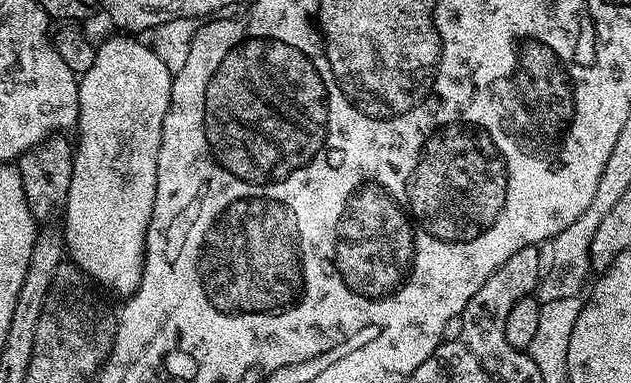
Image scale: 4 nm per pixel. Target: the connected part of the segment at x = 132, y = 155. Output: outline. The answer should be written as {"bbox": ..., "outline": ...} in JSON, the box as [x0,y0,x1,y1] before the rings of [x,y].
{"bbox":[64,35,174,299],"outline":[[[134,35],[118,36],[122,37],[110,37],[103,45],[97,46],[96,59],[92,63],[92,67],[88,67],[88,71],[78,77],[78,124],[76,126],[78,141],[76,140],[74,145],[72,183],[68,187],[68,199],[64,210],[64,218],[66,217],[64,236],[69,260],[82,269],[91,282],[97,283],[103,290],[105,290],[104,288],[111,289],[112,292],[119,293],[119,298],[125,299],[138,290],[142,278],[142,264],[146,258],[146,232],[148,231],[148,223],[152,219],[152,207],[156,203],[156,171],[160,155],[160,135],[164,127],[164,115],[170,106],[170,92],[174,79],[168,71],[168,67],[164,67],[164,63],[160,63],[160,55],[156,55],[147,42],[145,45],[144,42],[138,41],[142,39]]]}

